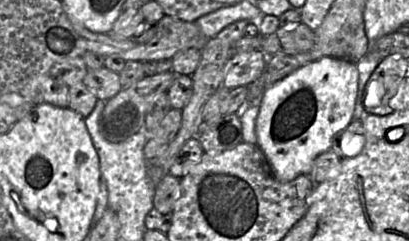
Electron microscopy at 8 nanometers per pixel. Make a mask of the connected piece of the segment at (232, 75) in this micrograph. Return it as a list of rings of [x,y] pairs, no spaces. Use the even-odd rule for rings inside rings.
[[[261,50],[246,51],[233,56],[223,86],[228,89],[249,87],[265,71],[268,57]]]

